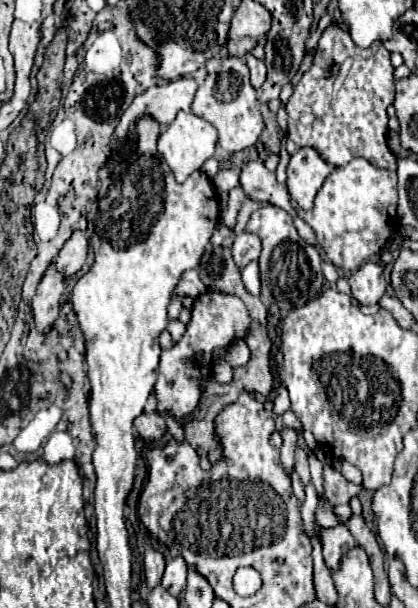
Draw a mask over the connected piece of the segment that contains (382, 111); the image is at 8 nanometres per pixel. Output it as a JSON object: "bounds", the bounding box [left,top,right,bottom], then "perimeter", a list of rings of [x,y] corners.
{"bounds":[286,24,396,170],"perimeter":[[[340,24],[328,26],[328,28],[322,32],[320,40],[318,40],[316,54],[314,54],[314,60],[312,60],[310,70],[304,72],[302,80],[294,86],[294,92],[292,92],[290,100],[286,102],[286,112],[288,112],[288,138],[294,140],[298,148],[314,148],[314,150],[318,150],[320,158],[326,160],[326,162],[328,162],[330,166],[334,166],[334,168],[342,168],[342,166],[346,166],[354,156],[360,156],[360,158],[366,158],[366,160],[368,160],[370,164],[374,164],[376,168],[396,170],[396,156],[392,154],[392,150],[388,148],[388,142],[386,142],[386,140],[388,140],[388,114],[386,114],[386,108],[388,108],[388,104],[392,104],[392,100],[394,100],[394,82],[396,82],[396,80],[394,80],[394,66],[390,64],[390,52],[384,48],[382,42],[374,42],[370,48],[360,48],[360,46],[356,46],[356,44],[352,42],[352,38],[350,38],[350,34],[348,34],[346,28],[342,28]]]}

